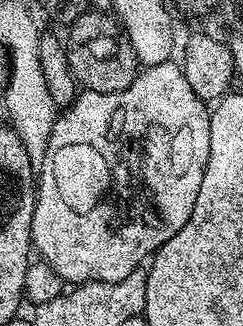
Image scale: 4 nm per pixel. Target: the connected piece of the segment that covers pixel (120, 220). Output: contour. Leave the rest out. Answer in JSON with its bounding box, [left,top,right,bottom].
[31,60,211,284]

